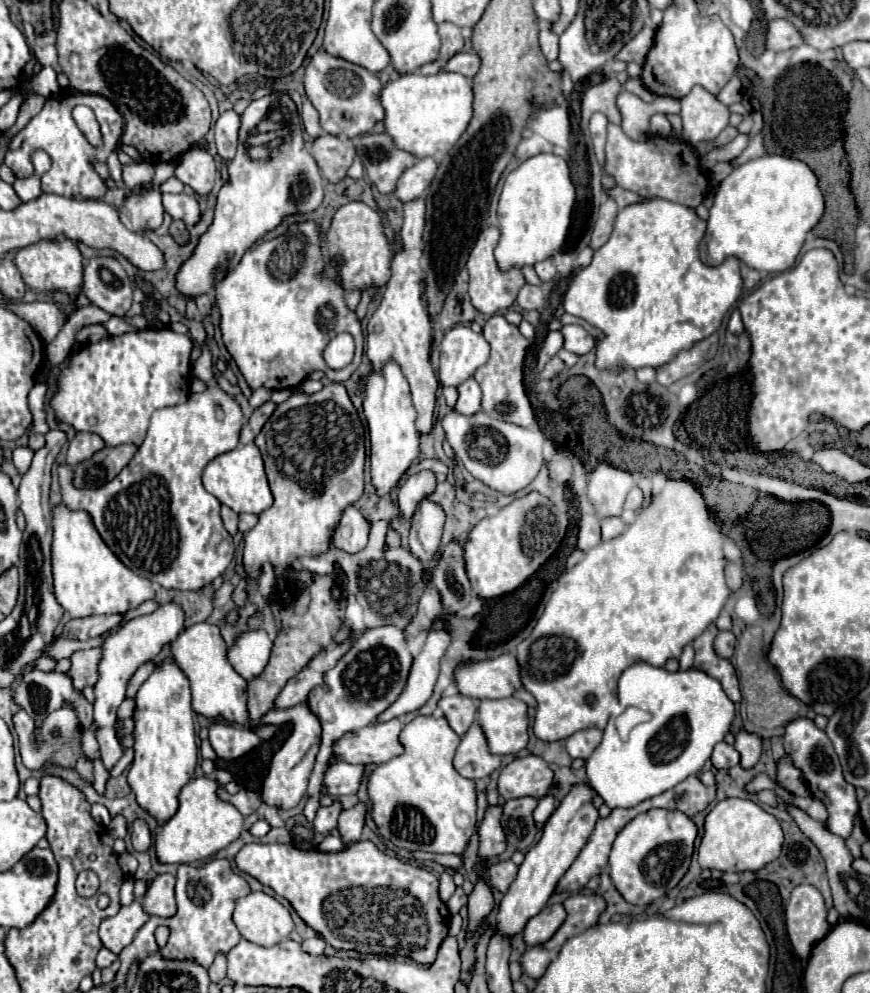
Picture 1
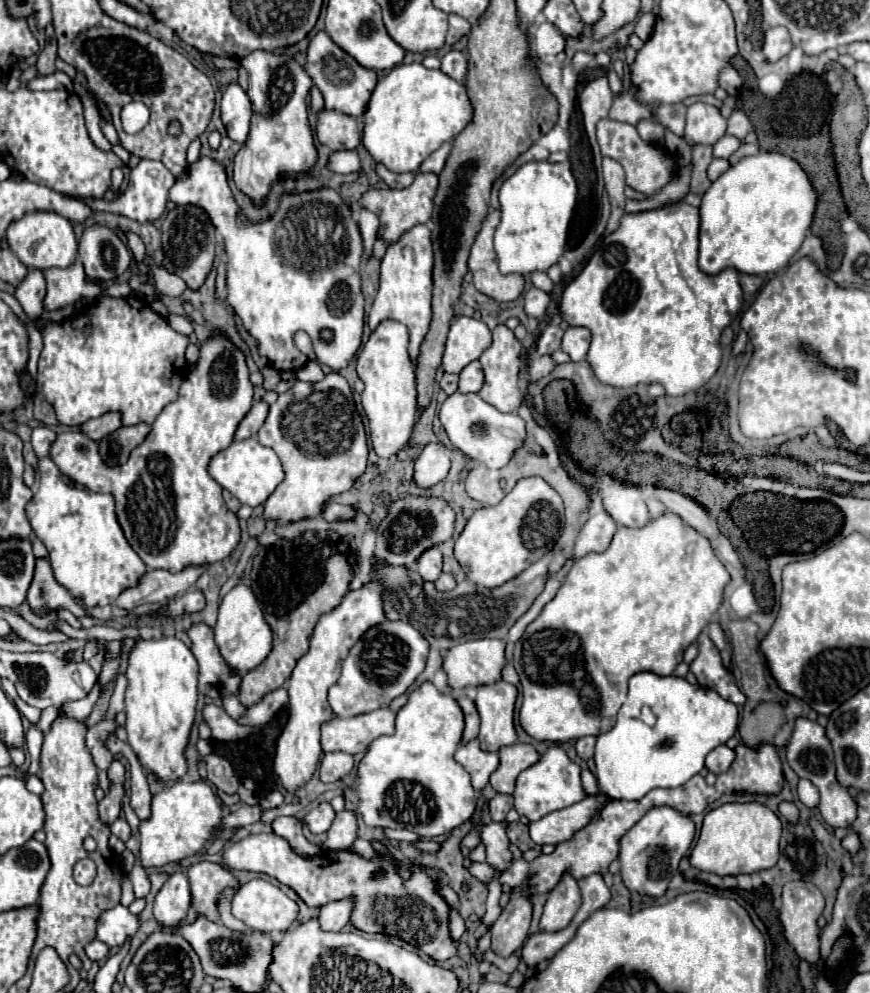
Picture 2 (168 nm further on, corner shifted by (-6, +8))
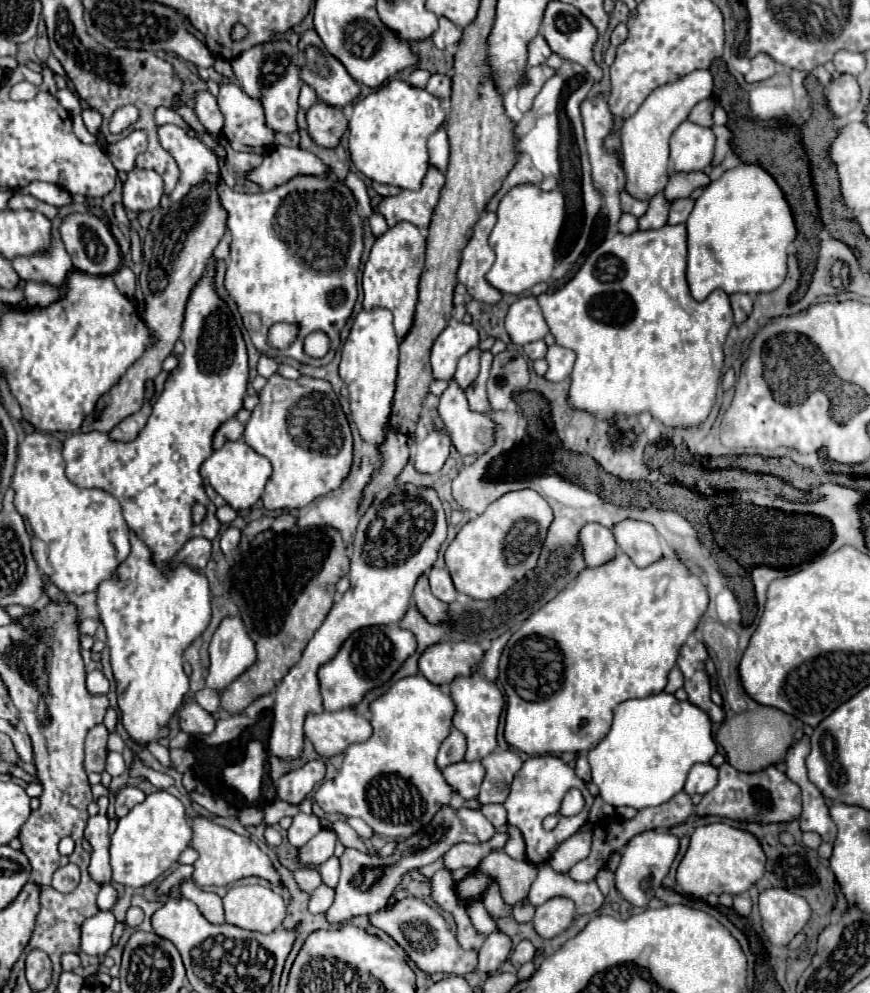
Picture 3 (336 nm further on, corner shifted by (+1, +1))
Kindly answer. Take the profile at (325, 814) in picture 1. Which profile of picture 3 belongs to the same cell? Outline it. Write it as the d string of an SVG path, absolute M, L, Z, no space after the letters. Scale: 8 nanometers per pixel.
M299 812L297 816L293 816L293 824L287 830L289 834L289 842L297 848L305 846L317 832L321 830L321 822L315 814L303 814Z

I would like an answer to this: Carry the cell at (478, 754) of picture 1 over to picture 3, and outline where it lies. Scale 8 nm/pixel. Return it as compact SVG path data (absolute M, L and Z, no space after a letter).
M457 762L443 768L443 778L461 798L469 800L479 794L479 786L485 778L485 768L481 762Z

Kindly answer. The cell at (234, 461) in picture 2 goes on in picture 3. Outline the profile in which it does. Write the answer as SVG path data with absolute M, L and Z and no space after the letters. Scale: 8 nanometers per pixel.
M243 440L225 444L223 448L215 450L201 466L201 476L213 486L213 490L225 498L225 502L235 508L237 512L241 510L251 510L257 500L261 498L267 480L271 478L271 464L265 456L259 456L253 448L249 448Z

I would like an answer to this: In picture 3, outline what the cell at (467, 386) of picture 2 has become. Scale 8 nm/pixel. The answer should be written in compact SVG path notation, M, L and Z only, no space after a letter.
M473 348L471 352L467 352L467 356L463 356L461 360L459 360L459 364L457 364L457 372L455 372L455 376L453 376L453 380L459 384L459 388L469 388L473 382L475 382L475 378L477 378L477 374L479 374L479 348Z

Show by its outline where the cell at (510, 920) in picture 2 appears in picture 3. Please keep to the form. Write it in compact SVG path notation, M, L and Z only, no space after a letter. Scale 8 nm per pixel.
M493 932L485 938L485 944L479 950L479 970L495 972L511 954L511 938L505 932Z

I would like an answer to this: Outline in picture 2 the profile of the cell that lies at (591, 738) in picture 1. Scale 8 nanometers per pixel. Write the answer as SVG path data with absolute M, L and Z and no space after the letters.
M582 737L576 741L576 751L584 761L588 761L594 755L594 745L596 745L596 737Z

